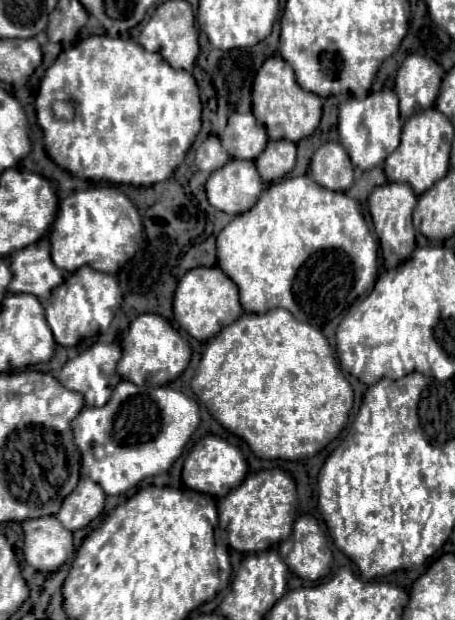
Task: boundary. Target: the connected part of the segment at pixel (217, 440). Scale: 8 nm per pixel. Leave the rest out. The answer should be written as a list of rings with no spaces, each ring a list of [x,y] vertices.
[[[208,434],[200,438],[188,452],[182,468],[182,480],[190,490],[210,494],[214,498],[224,498],[232,488],[236,488],[246,478],[246,472],[248,472],[248,464],[244,460],[242,450],[220,436]]]

